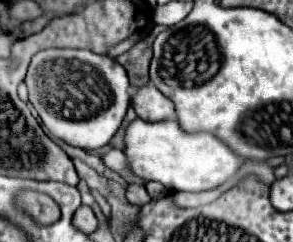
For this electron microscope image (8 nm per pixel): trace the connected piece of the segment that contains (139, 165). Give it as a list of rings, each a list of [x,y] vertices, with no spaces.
[[[135,119],[125,129],[127,165],[131,173],[143,181],[159,181],[169,191],[207,191],[219,187],[237,173],[243,159],[233,155],[225,143],[209,133],[185,133],[177,121],[143,121]]]

